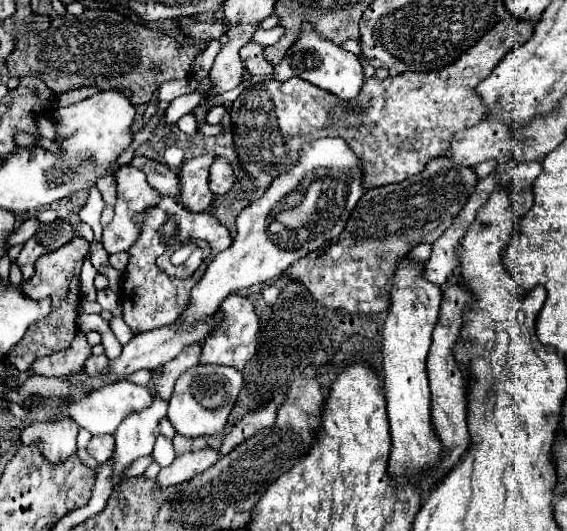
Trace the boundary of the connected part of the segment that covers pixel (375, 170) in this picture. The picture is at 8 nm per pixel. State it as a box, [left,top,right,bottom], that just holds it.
[230,17,534,189]

